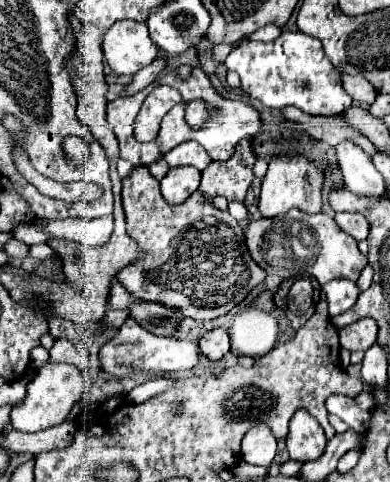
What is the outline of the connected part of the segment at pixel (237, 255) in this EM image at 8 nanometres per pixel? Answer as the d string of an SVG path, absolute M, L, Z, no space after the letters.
M137 167L131 173L131 177L123 181L123 209L127 215L129 237L135 239L141 245L141 249L145 249L147 255L121 269L117 279L139 301L145 303L151 301L151 303L163 303L165 307L175 307L183 313L183 317L191 317L199 321L217 319L229 313L235 305L239 305L251 293L251 289L257 287L267 275L251 259L243 239L243 227L239 225L239 221L235 221L227 211L219 211L217 207L213 207L211 201L203 199L201 191L195 191L181 205L171 205L163 199L159 191L159 181L153 179L145 167Z

